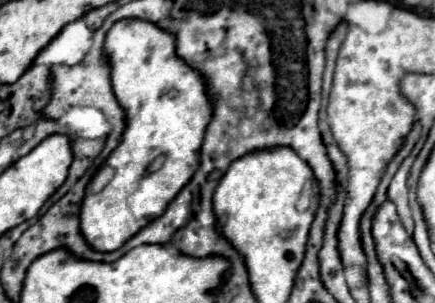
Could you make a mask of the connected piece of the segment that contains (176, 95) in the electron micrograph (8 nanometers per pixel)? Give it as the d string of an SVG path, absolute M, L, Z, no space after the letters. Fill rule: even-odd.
M123 19L117 21L105 37L105 55L111 61L111 83L113 93L127 113L127 131L119 147L105 161L115 169L115 177L99 193L87 193L81 205L81 231L87 243L97 251L115 251L145 225L161 217L167 205L175 199L179 189L187 185L195 169L199 169L199 149L203 143L203 133L207 121L211 121L211 109L215 109L215 99L207 97L207 81L195 73L189 65L183 65L175 57L175 37L151 21ZM165 157L161 169L147 173L147 167L157 159Z

